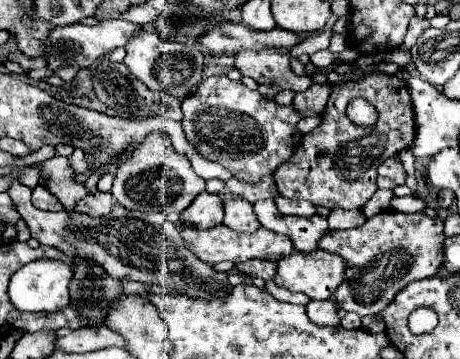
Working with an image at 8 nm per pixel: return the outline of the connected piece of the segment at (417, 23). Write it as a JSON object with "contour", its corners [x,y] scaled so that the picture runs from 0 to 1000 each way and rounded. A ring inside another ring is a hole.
{"contour":[[[902,45],[902,50],[893,56],[893,67],[889,67],[889,89],[885,89],[885,100],[880,100],[872,134],[876,139],[889,139],[889,134],[907,117],[907,106],[911,106],[928,78],[933,78],[933,56]]]}

